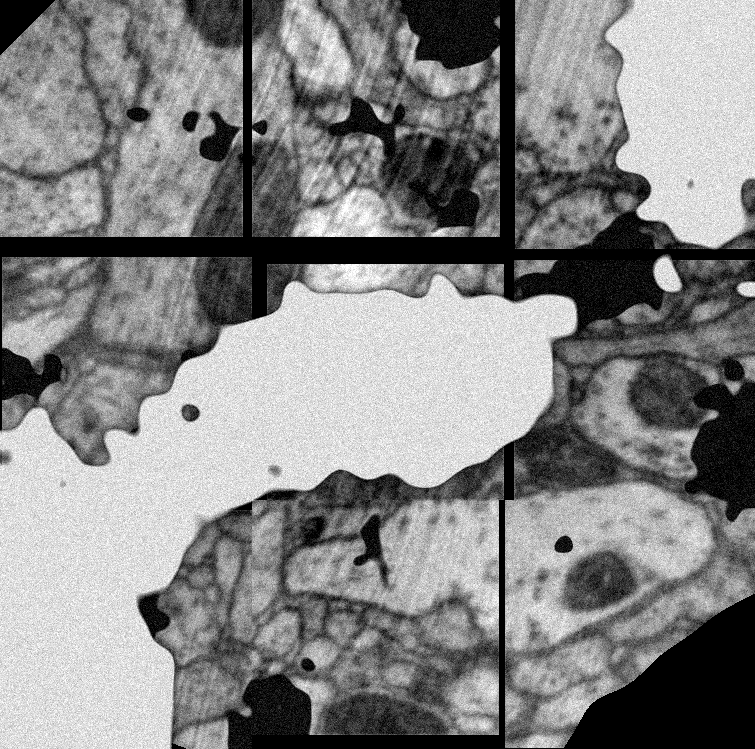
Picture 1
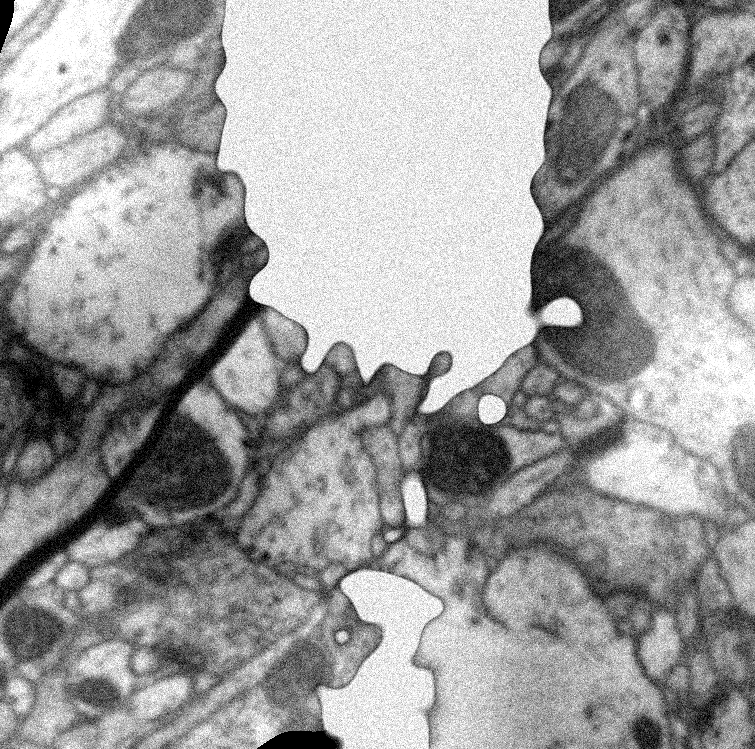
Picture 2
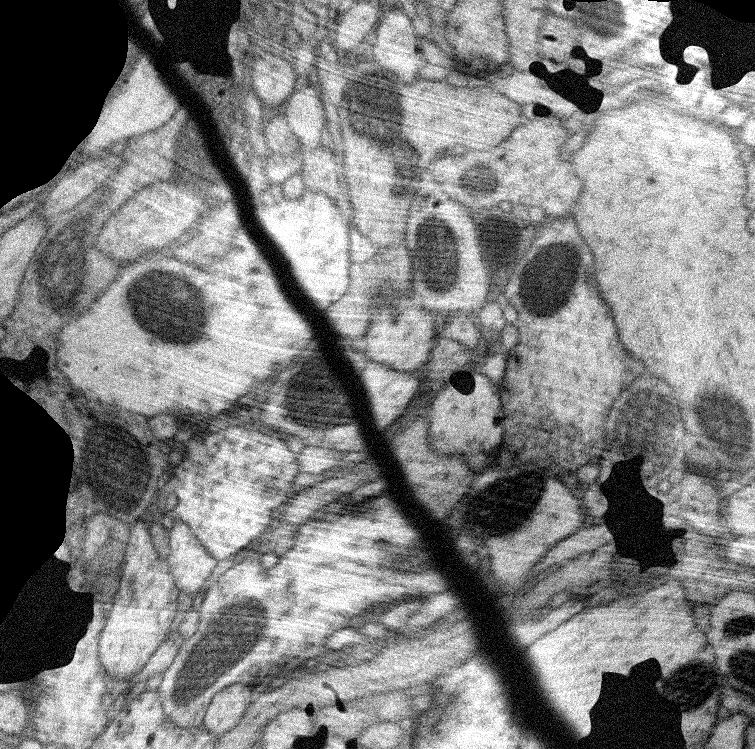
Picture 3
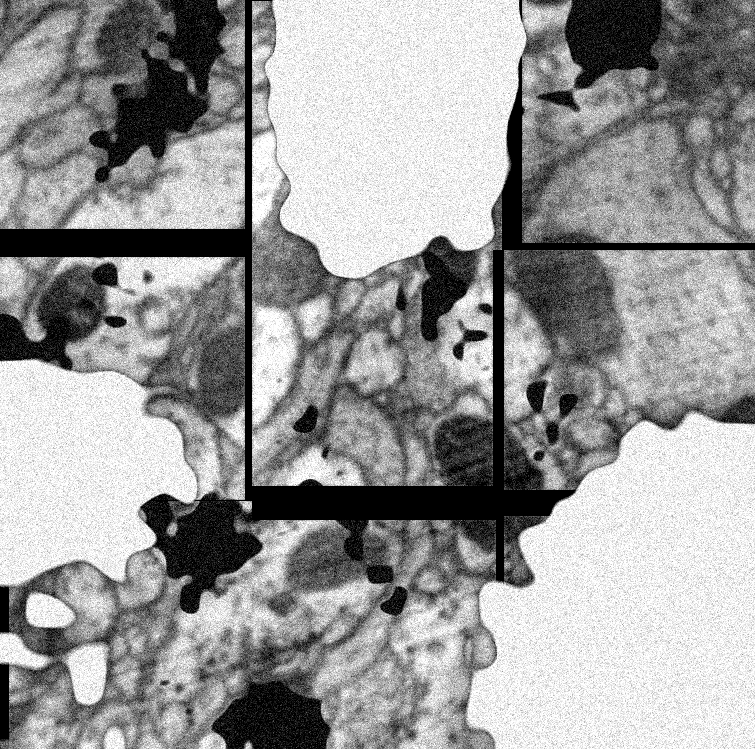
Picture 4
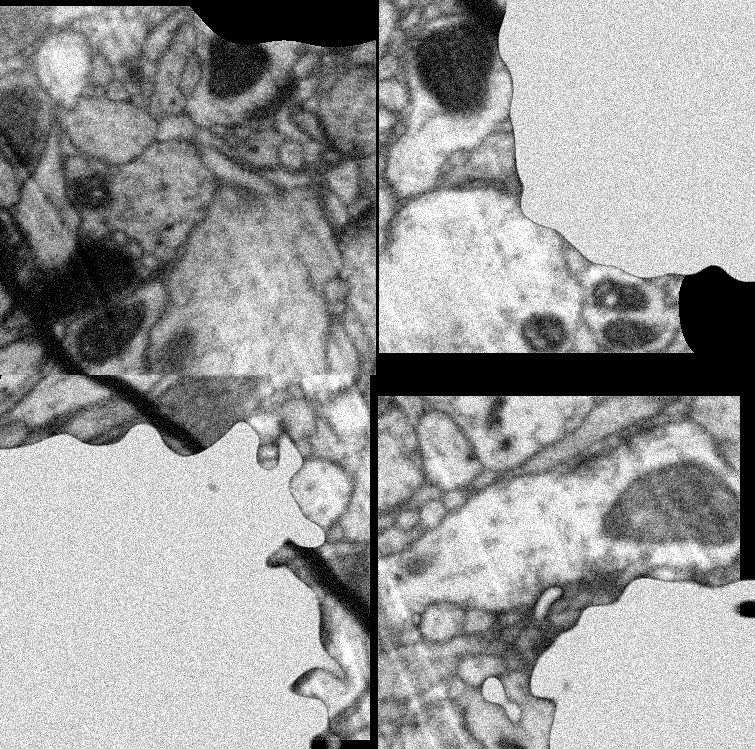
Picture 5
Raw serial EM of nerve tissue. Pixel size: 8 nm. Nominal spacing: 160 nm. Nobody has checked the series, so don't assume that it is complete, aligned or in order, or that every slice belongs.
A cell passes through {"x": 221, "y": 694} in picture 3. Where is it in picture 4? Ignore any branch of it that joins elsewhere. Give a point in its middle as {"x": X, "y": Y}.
{"x": 175, "y": 719}

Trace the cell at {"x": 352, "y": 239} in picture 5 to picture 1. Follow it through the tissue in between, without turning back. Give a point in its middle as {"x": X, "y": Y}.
{"x": 14, "y": 211}

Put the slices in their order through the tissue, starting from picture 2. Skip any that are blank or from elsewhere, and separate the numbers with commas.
2, 1, 4, 5, 3

